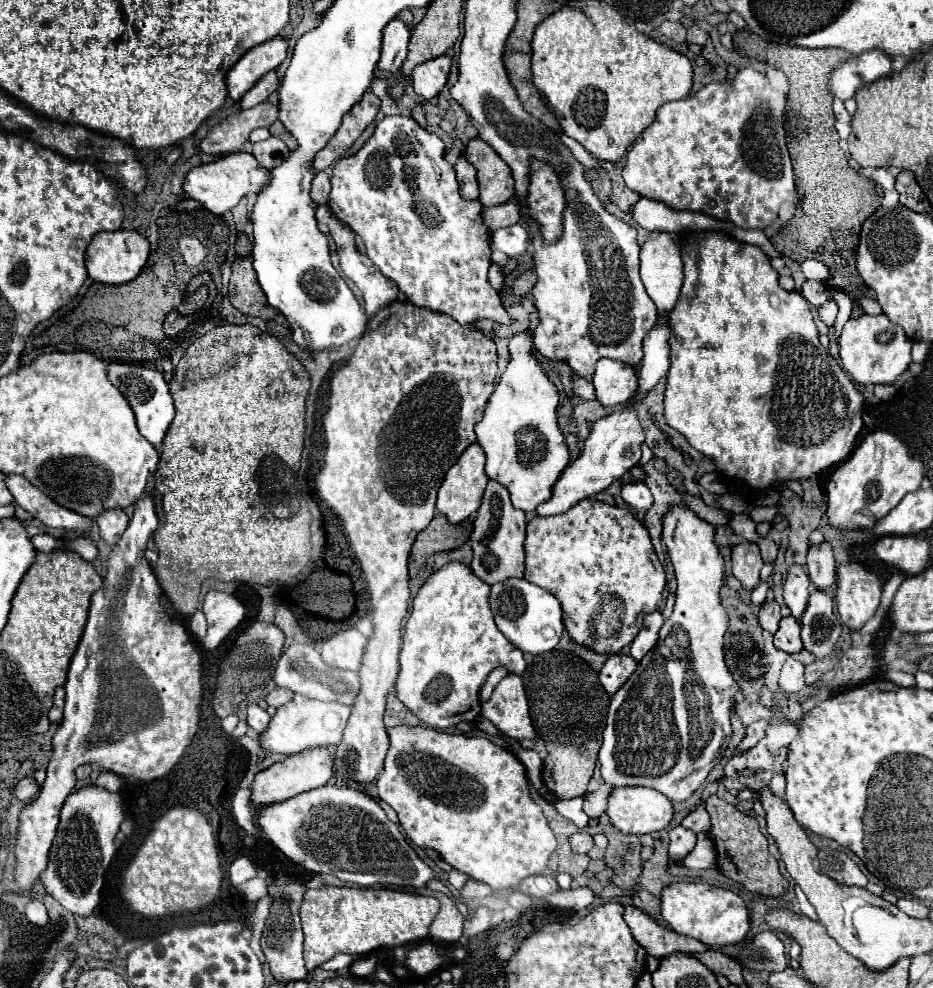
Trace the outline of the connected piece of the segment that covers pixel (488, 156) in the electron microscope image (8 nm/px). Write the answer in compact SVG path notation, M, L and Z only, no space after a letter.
M475 138L465 148L465 156L477 168L479 198L483 206L505 204L515 196L511 168L497 156L497 152L489 144Z

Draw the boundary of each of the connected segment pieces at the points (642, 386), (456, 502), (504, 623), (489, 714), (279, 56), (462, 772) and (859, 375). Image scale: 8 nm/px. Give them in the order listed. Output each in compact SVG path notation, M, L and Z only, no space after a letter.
M667 320L663 324L655 324L653 330L647 334L643 342L643 360L641 360L641 372L639 372L639 390L637 398L647 394L663 374L667 374L669 368L669 324Z
M471 444L461 458L457 460L455 466L449 468L439 494L437 494L437 510L449 520L449 524L461 524L467 518L471 518L479 506L481 506L481 498L483 498L483 490L487 484L487 474L485 474L485 454L479 448L479 444Z
M509 578L497 584L491 584L489 594L491 612L497 628L521 650L529 654L543 654L557 646L563 634L563 618L561 604L547 590L533 586L525 578Z
M507 674L493 690L487 704L481 706L481 716L489 718L503 734L515 740L535 738L535 728L529 718L529 702L523 682L515 674Z
M275 36L259 46L253 46L241 56L241 60L227 74L227 88L231 100L241 100L241 96L253 88L269 70L275 70L287 56L287 40Z
M397 726L397 728L391 728L389 730L389 740L391 740L391 746L389 746L389 752L387 752L387 758L385 758L385 766L383 766L383 772L379 774L377 778L377 788L379 788L379 798L385 800L399 816L399 824L403 826L405 834L421 848L431 848L435 850L447 864L451 864L455 870L467 874L469 878L473 880L479 880L479 882L485 882L489 884L491 888L495 890L501 890L501 888L515 888L521 884L523 878L527 876L535 876L535 874L543 874L547 870L547 864L549 864L549 858L551 854L555 854L557 850L557 838L553 834L553 830L549 828L547 824L547 818L541 810L539 804L533 802L531 798L531 792L529 792L529 780L525 776L525 768L523 764L511 754L507 752L505 748L493 744L489 738L481 738L481 736L465 736L465 734L447 734L447 732L439 732L439 730L433 730L433 728L423 728L423 726L417 726L417 728L407 728L407 726Z
M863 314L859 318L849 318L839 336L839 356L843 368L851 374L851 378L859 384L893 384L901 372L911 364L911 344L901 326L893 324L885 314L869 316Z

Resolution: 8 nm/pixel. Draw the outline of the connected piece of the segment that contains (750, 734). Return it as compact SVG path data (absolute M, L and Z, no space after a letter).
M766 720L752 723L745 729L745 735L736 748L737 754L742 754L749 748L752 748L765 736L765 730L768 725Z

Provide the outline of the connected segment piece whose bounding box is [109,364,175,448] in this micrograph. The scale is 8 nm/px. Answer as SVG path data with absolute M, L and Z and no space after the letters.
M109 364L109 380L121 390L121 394L129 400L135 418L137 418L137 428L141 436L159 448L163 442L173 418L175 418L175 408L173 408L173 398L169 394L169 386L163 380L161 372L155 370L153 366L137 366L137 364Z

